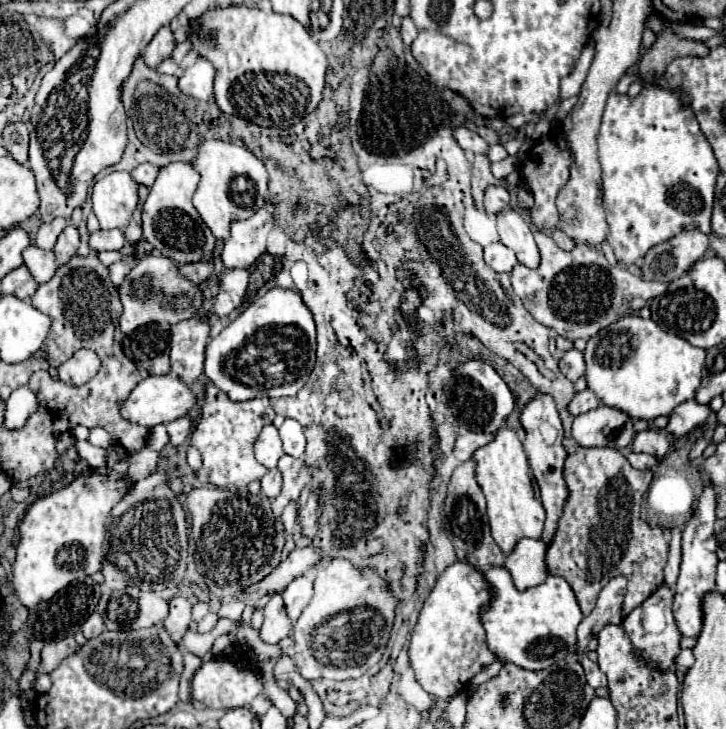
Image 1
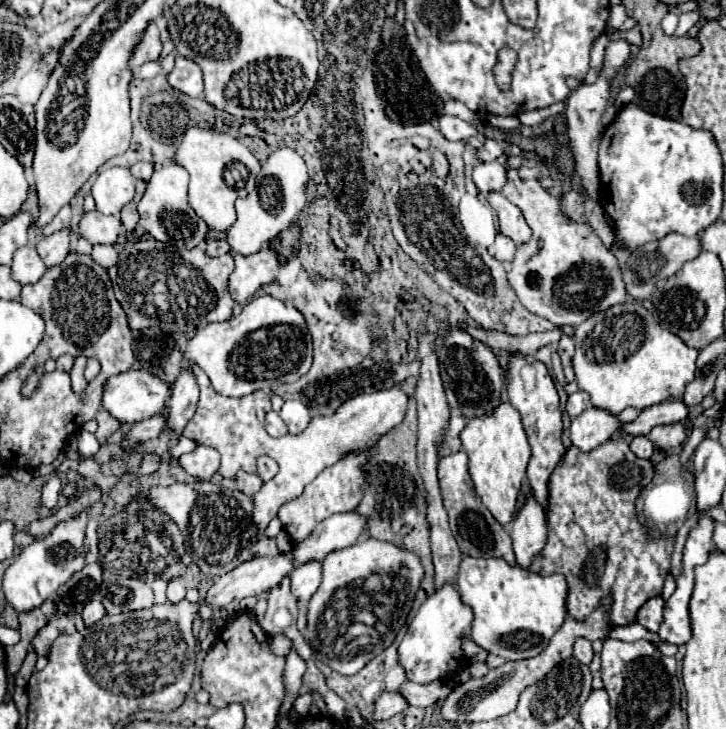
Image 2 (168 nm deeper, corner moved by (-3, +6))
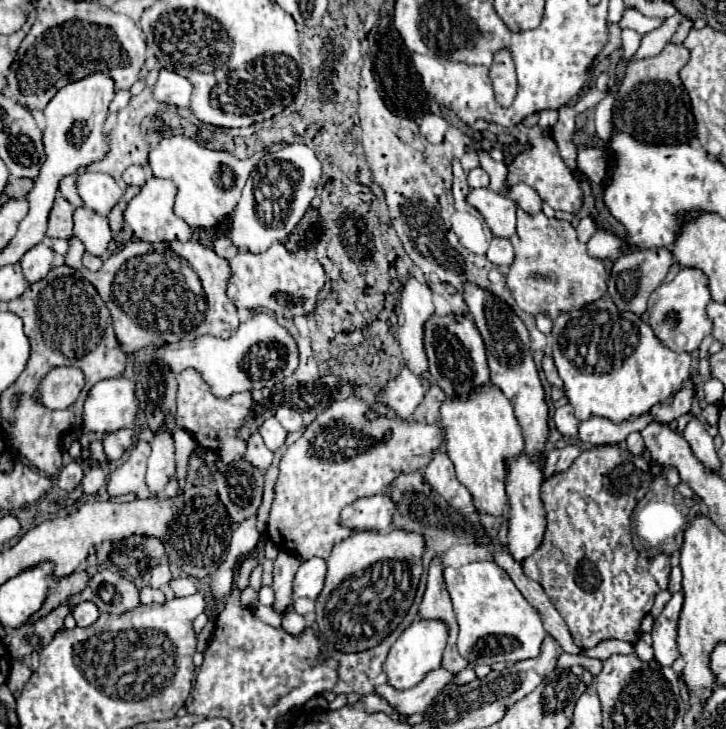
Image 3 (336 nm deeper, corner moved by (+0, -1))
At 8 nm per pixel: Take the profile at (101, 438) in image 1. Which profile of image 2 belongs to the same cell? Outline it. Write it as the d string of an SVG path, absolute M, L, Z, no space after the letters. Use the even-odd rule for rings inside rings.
M81 431L79 433L79 453L83 457L93 457L97 451L99 451L99 441L95 439L93 433L87 433L87 431Z

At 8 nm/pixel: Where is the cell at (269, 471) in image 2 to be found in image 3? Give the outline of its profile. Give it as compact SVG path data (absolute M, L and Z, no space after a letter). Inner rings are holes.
M252 434L250 440L248 440L248 450L246 450L246 456L244 456L252 466L258 466L258 470L266 472L268 466L272 464L272 458L274 454L264 446L264 440L260 434Z

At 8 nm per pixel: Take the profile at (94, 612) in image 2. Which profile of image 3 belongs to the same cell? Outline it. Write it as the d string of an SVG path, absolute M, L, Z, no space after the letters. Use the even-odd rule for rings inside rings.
M80 602L76 608L74 608L74 618L76 618L76 624L80 628L86 628L86 626L92 626L96 620L98 620L98 608L94 602Z

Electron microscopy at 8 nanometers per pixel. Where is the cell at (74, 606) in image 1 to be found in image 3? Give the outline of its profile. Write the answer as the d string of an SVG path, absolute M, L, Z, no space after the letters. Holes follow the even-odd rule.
M16 658L16 660L12 662L12 670L10 670L10 678L8 678L8 688L10 688L10 692L12 692L16 698L18 698L18 694L22 692L24 684L28 682L30 674L32 674L32 670L26 666L24 660Z

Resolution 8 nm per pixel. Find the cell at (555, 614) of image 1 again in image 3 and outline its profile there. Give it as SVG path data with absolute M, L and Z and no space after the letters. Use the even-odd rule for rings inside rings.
M470 562L460 568L446 568L444 580L446 580L446 588L450 592L456 620L460 626L458 650L460 650L462 658L466 658L474 666L478 666L478 664L494 664L494 662L514 664L520 660L536 658L540 654L542 640L546 638L544 622L542 622L538 610L530 602L526 602L522 592L514 586L510 576L500 566L496 566L494 562Z

